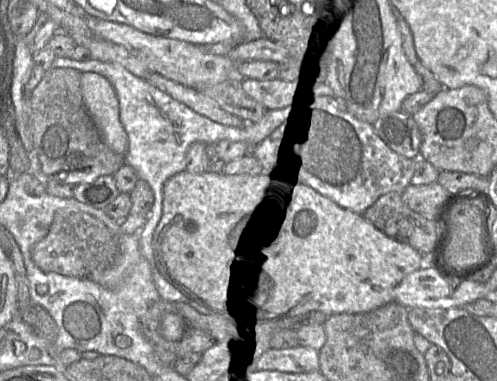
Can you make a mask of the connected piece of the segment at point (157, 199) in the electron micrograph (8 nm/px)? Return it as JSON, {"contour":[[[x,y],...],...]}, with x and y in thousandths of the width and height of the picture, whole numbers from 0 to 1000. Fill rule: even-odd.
{"contour":[[[113,150],[103,176],[147,178],[163,192],[191,189],[215,205],[225,220],[239,268],[241,318],[258,357],[258,391],[249,407],[249,423],[270,441],[280,470],[292,472],[302,486],[310,509],[304,559],[278,612],[286,675],[302,696],[322,782],[330,790],[362,793],[378,801],[386,787],[338,743],[316,711],[308,680],[306,625],[326,564],[330,480],[344,462],[372,444],[372,407],[382,381],[392,373],[433,381],[445,367],[487,370],[507,381],[529,365],[563,315],[628,260],[678,260],[668,226],[658,220],[650,231],[638,231],[634,241],[596,257],[561,283],[535,289],[521,320],[491,320],[487,333],[463,333],[431,320],[392,294],[372,273],[322,239],[296,207],[270,197],[239,165],[189,155],[155,160],[143,152]]]}

